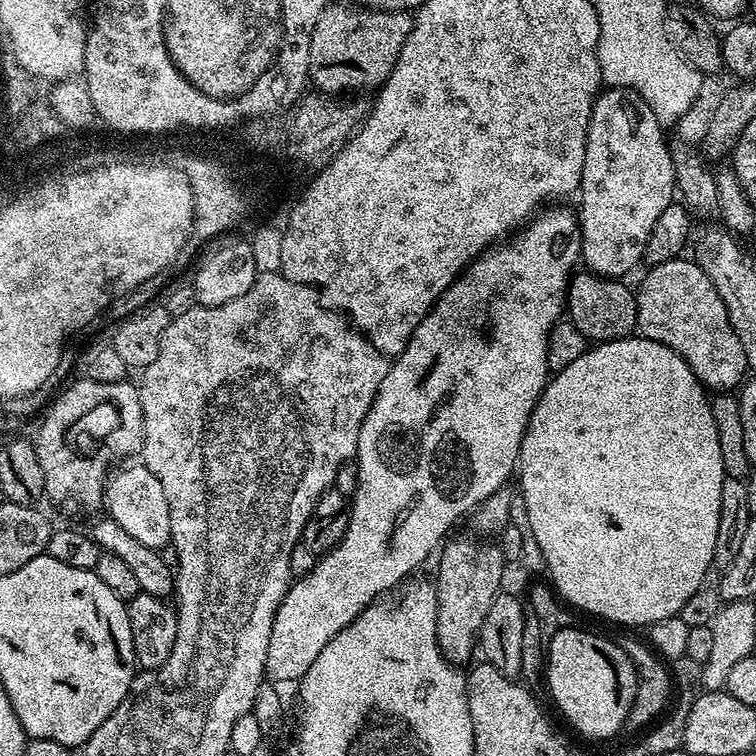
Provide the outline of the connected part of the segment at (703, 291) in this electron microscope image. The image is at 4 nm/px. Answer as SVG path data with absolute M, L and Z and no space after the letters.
M675 258L657 263L657 268L648 272L648 277L640 284L640 292L635 293L636 298L636 323L639 331L649 340L657 340L659 344L667 344L672 351L678 353L688 364L689 371L705 389L728 388L740 380L740 375L745 374L746 365L742 346L730 324L727 316L725 297L720 297L718 289L712 285L712 280L703 267L691 264L683 258Z

